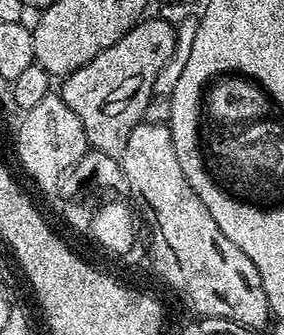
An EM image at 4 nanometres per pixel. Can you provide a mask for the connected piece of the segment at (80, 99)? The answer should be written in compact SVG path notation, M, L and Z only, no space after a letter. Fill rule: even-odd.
M142 17L99 56L83 64L75 72L64 75L65 82L59 87L61 98L79 116L83 132L90 147L107 156L120 159L127 148L127 136L145 118L145 109L155 90L149 83L149 74L157 74L173 58L177 50L177 34L165 18Z

